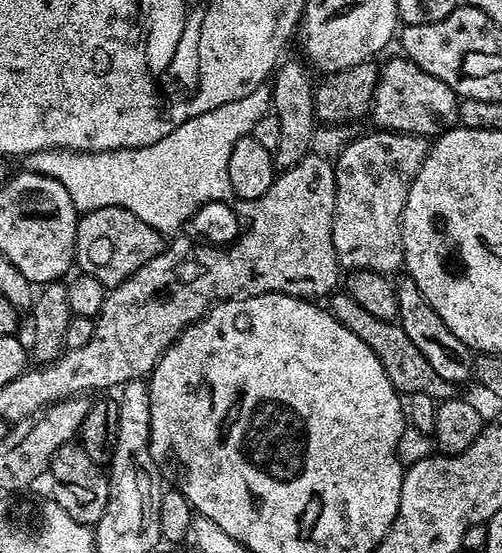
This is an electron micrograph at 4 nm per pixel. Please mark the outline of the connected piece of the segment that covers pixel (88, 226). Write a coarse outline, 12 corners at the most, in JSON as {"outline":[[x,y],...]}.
{"outline":[[118,206],[77,219],[75,263],[112,288],[166,247]]}

